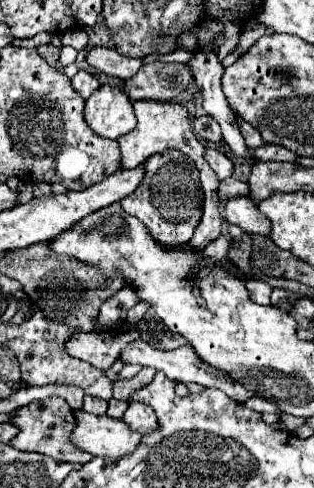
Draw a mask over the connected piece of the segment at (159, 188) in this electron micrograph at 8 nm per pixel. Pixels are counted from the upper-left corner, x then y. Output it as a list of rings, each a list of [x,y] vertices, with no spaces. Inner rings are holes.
[[[164,151],[144,161],[144,179],[136,191],[124,197],[120,203],[126,213],[138,217],[156,241],[164,245],[182,245],[192,239],[192,233],[202,217],[202,189],[200,171],[182,151]]]

